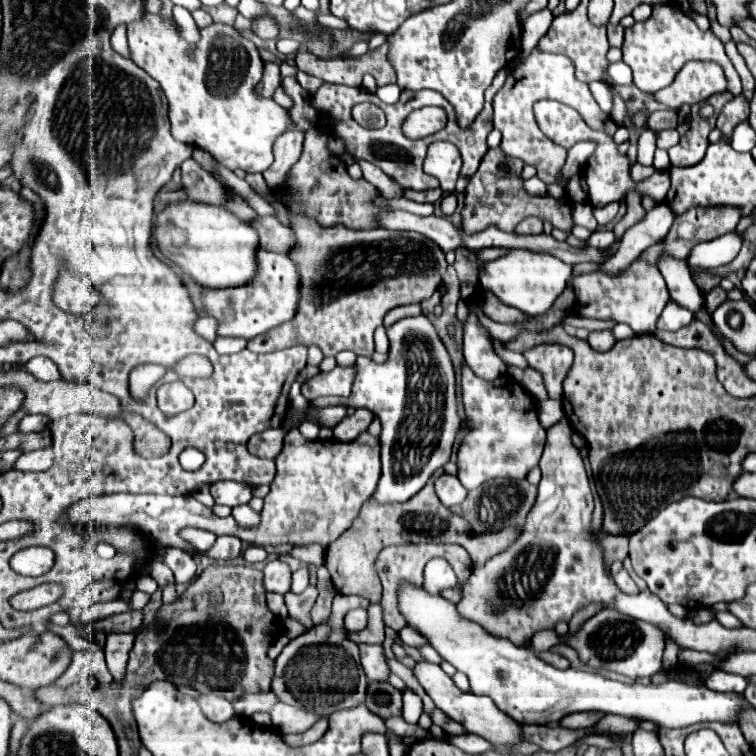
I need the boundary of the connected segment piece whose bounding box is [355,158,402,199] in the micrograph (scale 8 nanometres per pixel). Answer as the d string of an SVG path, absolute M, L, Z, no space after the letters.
M356 159L356 163L362 167L364 171L364 179L370 181L386 199L392 199L392 197L402 197L402 187L398 183L394 183L380 167L376 167L374 163L368 163L368 161L362 161L362 159Z

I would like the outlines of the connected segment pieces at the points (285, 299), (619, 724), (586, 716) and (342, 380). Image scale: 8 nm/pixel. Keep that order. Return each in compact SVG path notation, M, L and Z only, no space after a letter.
M260 249L258 265L260 273L246 287L236 287L228 291L226 289L204 291L204 305L208 313L218 319L218 335L252 339L294 317L300 299L300 271L296 263L288 255Z
M604 715L596 727L598 733L634 733L638 729L638 721L628 719L628 717L620 717L620 715Z
M598 711L572 713L572 715L566 715L564 719L560 719L560 725L566 729L590 729L590 727L594 727L594 723L600 717L602 717L602 713L598 713Z
M336 365L332 371L320 371L316 377L308 379L302 385L302 395L308 401L314 401L318 397L350 397L352 383L356 379L356 367L342 367Z

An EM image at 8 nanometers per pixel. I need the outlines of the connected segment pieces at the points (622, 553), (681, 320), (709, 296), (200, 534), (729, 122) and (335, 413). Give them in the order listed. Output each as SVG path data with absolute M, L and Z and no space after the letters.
M600 535L600 543L608 563L628 557L628 535Z
M670 301L664 307L664 311L656 323L656 327L664 329L664 331L676 331L676 329L682 329L684 325L686 325L686 311L680 305L676 305L674 301Z
M712 287L710 289L710 293L706 293L706 297L704 297L706 301L706 311L708 313L712 313L712 311L716 311L716 307L720 305L720 303L724 303L724 299L728 299L726 297L726 293L720 289L720 287Z
M184 529L182 531L182 537L188 539L202 553L206 553L208 549L212 549L212 545L218 539L216 533L212 533L212 531L200 531L200 529Z
M738 95L738 97L734 97L730 103L726 103L726 105L722 107L722 111L720 111L720 115L718 115L716 127L718 127L724 135L730 137L732 129L734 129L738 123L746 121L746 119L748 119L748 103L746 103L746 99L744 99L742 95Z
M344 405L324 407L324 409L318 411L318 419L320 419L320 423L324 423L324 425L328 425L328 427L334 427L344 415L346 415L346 407L344 407Z

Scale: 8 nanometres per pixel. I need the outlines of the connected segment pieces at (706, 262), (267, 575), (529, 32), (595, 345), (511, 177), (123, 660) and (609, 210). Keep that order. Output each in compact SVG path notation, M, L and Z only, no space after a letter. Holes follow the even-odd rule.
M726 233L722 237L696 245L688 257L688 265L690 267L696 267L696 265L698 267L722 267L738 255L740 245L742 245L740 235Z
M270 561L264 567L264 587L266 591L274 591L274 593L286 593L290 591L290 567L282 561Z
M542 9L538 13L534 13L522 27L522 41L520 41L520 55L528 55L532 51L532 47L540 41L540 37L548 31L552 23L552 13L550 9Z
M594 331L594 333L590 333L588 343L594 351L608 351L616 343L616 339L614 339L612 331Z
M500 147L488 149L478 171L470 177L466 193L464 193L464 209L462 209L462 229L464 233L480 233L486 227L494 225L502 231L514 231L514 227L526 217L538 217L542 221L550 221L554 227L570 231L572 229L572 209L568 203L560 203L554 197L534 197L528 195L522 187L522 167L520 159L512 159L504 155ZM560 205L560 217L558 217Z
M108 633L103 651L109 672L114 681L120 682L125 677L129 652L134 643L134 633Z
M610 203L610 205L606 205L606 207L594 209L594 217L596 217L598 225L604 227L604 225L608 225L610 221L614 221L614 217L618 215L618 209L620 209L618 203Z

